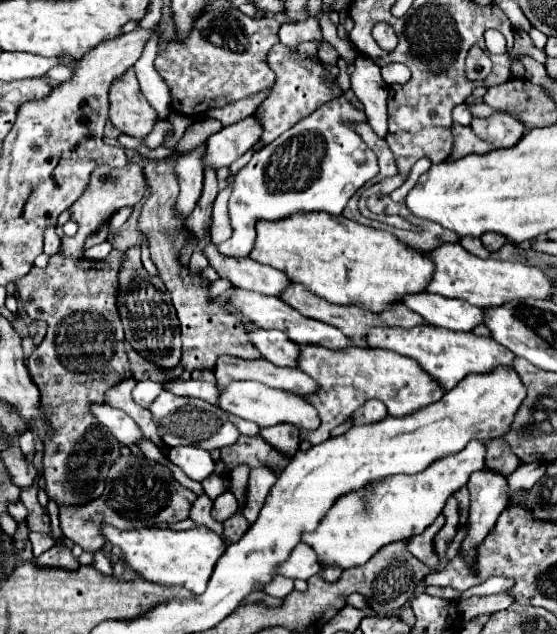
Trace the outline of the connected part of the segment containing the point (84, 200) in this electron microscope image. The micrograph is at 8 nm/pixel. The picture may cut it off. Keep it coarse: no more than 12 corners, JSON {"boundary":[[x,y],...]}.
{"boundary":[[96,167],[70,207],[80,229],[62,239],[66,255],[84,255],[84,239],[120,207],[148,193],[144,169]]}

